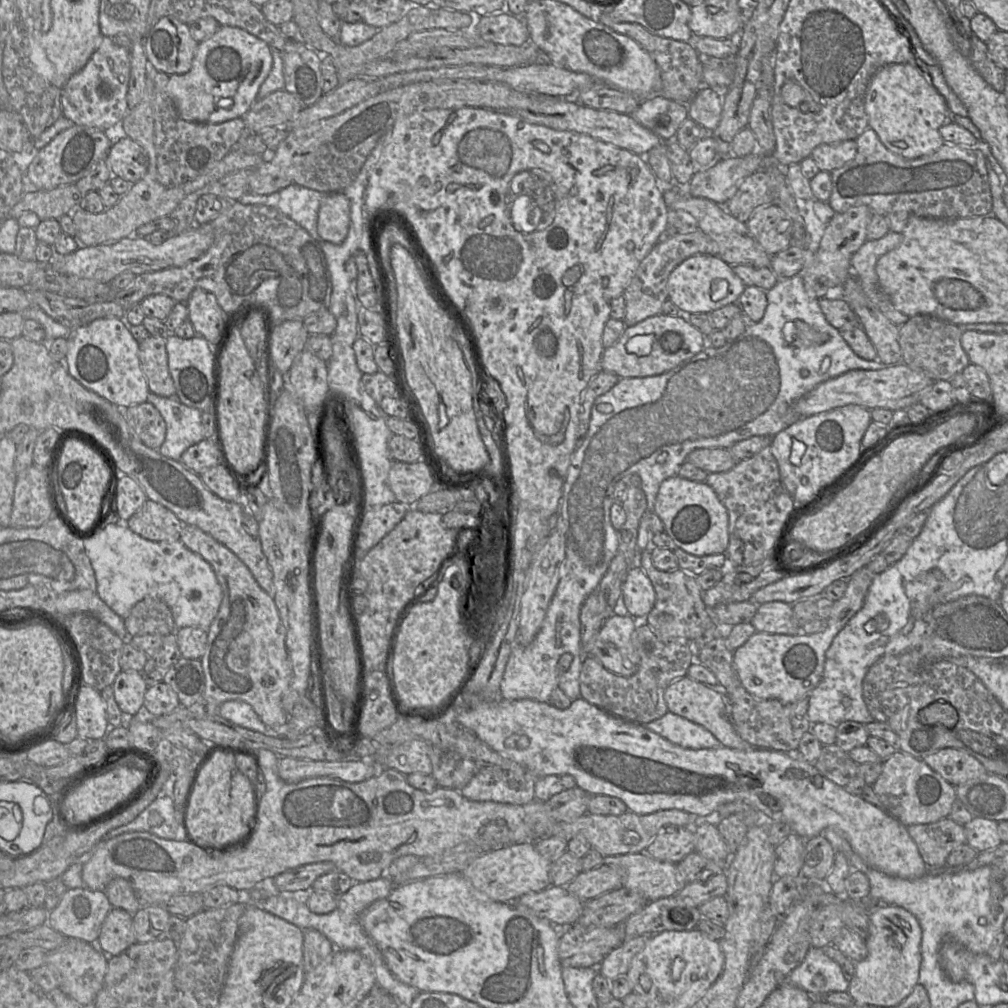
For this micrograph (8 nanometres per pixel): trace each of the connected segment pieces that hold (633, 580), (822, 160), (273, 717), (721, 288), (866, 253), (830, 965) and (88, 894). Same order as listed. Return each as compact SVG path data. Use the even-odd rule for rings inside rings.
M631 567L621 590L621 596L629 615L634 619L645 619L654 607L656 593L643 569Z
M844 140L842 142L816 146L811 153L811 157L821 171L831 172L851 161L856 153L856 141Z
M183 524L180 541L210 564L223 592L218 613L207 630L206 648L200 659L204 673L201 703L206 707L218 707L226 701L244 701L253 707L269 730L280 730L288 720L281 700L291 682L292 666L285 644L285 628L273 598L259 586L247 566L231 550L200 528Z
M697 254L684 260L670 274L668 299L688 313L707 313L729 304L738 303L746 284L734 272L733 266L718 255Z
M889 231L880 239L867 239L851 258L853 274L863 283L878 284L876 273L878 259L895 249L901 241L902 234L893 231Z
M813 946L786 981L815 998L822 998L830 992L846 992L849 988L849 981L844 977L841 965L829 958L821 948Z
M86 886L69 888L57 906L48 912L47 924L67 938L97 943L101 926L112 908L105 891L93 890Z

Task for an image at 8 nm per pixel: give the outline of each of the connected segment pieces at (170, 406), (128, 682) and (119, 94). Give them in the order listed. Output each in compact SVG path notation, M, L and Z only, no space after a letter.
M152 392L147 401L158 409L166 423L165 440L157 449L163 456L180 460L185 450L205 439L199 409L181 403L176 397L162 397Z
M121 671L112 687L115 701L126 718L143 715L144 695L148 687L141 672Z
M102 37L95 52L86 65L72 75L62 88L62 115L76 125L88 126L106 131L121 123L129 108L127 105L127 91L130 78L130 52L118 46L110 37Z

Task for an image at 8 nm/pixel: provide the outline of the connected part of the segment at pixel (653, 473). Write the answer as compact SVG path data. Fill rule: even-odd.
M801 274L788 278L779 278L776 285L767 291L767 298L768 304L763 318L758 322L748 323L746 330L736 339L727 341L725 345L720 348L714 348L708 345L706 338L706 347L701 352L691 357L690 359L682 362L675 368L660 375L620 378L614 387L612 387L605 394L602 394L595 399L591 409L590 421L587 432L572 455L563 485L563 495L560 500L560 506L555 518L554 530L559 530L560 532L562 532L566 540L566 556L560 568L559 582L555 593L549 603L542 626L532 643L526 647L521 647L519 645L516 645L514 641L514 647L506 664L503 678L500 684L500 692L504 700L513 701L530 699L538 702L548 703L552 691L556 688L562 690L562 692L572 701L581 698L580 672L582 663L584 661L584 654L582 651L580 640L580 610L585 599L591 593L595 592L598 588L601 579L607 572L607 569L612 559L618 551L619 531L615 530L611 523L610 509L612 504L614 503L614 487L619 480L629 474L639 475L639 477L641 478L641 489L644 491L647 500L647 512L653 512L656 496L661 483L670 477L678 476L680 467L686 461L689 453L693 450L700 448L729 449L735 443L748 439L752 436L773 437L793 423L797 422L799 419L801 419L801 415L796 414L794 411L794 403L802 396L813 390L820 383L838 377L850 370L875 371L885 367L885 365L879 360L868 361L860 358L855 354L855 352L850 348L850 346L843 338L841 332L827 321L823 311L821 310L819 299L810 296L807 293ZM566 653L571 654L573 658L572 663L569 669L560 678L557 678L556 666L558 664L559 658Z

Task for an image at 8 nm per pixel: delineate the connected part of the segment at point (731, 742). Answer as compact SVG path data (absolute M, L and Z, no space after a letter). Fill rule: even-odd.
M685 675L674 680L666 688L664 700L668 711L703 726L719 740L723 747L736 750L753 748L749 743L743 740L734 729L727 715L727 707L725 706L722 695L714 691L708 685Z

